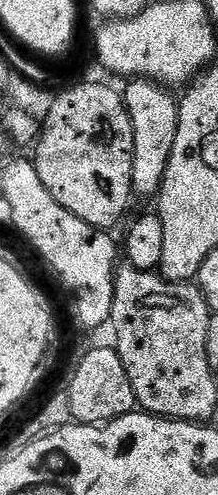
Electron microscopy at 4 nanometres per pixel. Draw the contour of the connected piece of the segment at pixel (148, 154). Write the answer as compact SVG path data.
M132 79L122 89L124 106L130 115L134 131L134 163L132 164L132 191L137 198L152 197L159 194L166 167L170 163L170 151L174 151L174 135L178 135L180 103L171 88L159 81Z

